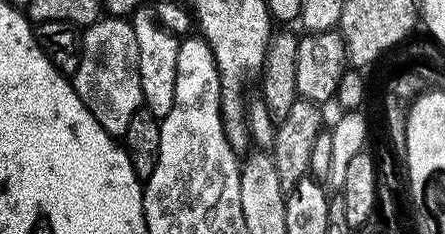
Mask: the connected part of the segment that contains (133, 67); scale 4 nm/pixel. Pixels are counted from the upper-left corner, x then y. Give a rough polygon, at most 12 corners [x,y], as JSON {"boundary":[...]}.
{"boundary":[[126,17],[81,32],[74,91],[109,135],[143,110]]}

